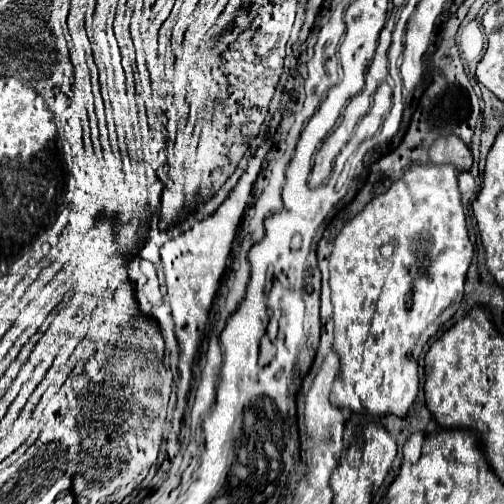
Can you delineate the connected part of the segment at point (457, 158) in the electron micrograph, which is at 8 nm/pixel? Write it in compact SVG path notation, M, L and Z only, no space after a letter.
M450 134L446 138L438 138L438 142L434 142L430 146L428 154L430 154L432 164L454 164L458 168L458 172L464 172L472 166L470 148L454 134Z

